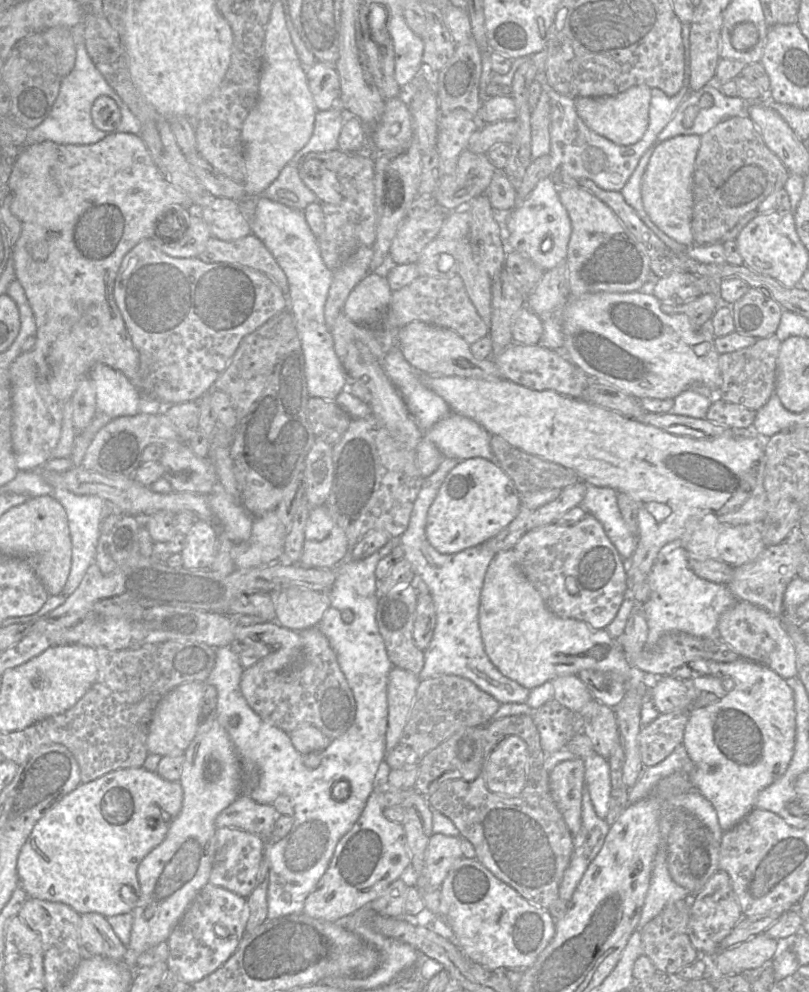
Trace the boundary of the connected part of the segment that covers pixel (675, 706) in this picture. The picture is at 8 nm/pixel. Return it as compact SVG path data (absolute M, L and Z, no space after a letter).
M660 676L649 690L649 698L660 714L690 710L694 702L694 690L687 681L672 676Z

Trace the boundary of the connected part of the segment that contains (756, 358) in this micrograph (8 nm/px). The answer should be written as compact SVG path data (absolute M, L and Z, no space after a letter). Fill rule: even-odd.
M773 334L757 339L749 347L720 354L721 385L715 397L719 397L727 402L743 405L754 411L763 407L775 392L777 359L781 342Z

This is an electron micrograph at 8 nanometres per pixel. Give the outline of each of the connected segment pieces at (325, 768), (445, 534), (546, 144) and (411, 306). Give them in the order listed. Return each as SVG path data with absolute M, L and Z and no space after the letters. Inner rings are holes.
M391 538L385 546L368 558L341 562L334 569L335 582L328 592L330 607L325 611L317 626L336 652L340 669L345 675L356 702L356 717L353 725L342 736L333 739L328 747L322 751L322 760L317 768L306 767L303 762L304 755L295 749L289 734L262 720L248 705L240 690L244 668L241 665L239 649L236 648L236 645L216 648L216 663L206 683L213 685L217 690L215 718L227 731L240 759L252 762L257 768L258 782L256 787L250 791L249 797L259 804L272 804L279 795L286 795L294 808L290 832L271 844L265 841L264 858L268 861L267 919L276 919L302 912L306 898L326 872L338 842L357 822L369 796L375 789L376 773L386 757L387 685L389 673L394 667L388 657L386 645L376 621L378 580L375 576L375 569L379 560L390 555L398 546L399 538ZM342 610L353 612L353 622L347 624L342 620ZM233 716L240 717L240 723L236 727L230 724L230 719ZM341 780L349 783L350 794L347 798L336 800L332 797L332 787Z
M481 457L460 461L445 477L427 514L426 537L442 554L454 554L487 542L518 514L521 495L499 464Z
M542 90L539 100L531 110L531 159L550 153L550 99L546 91Z
M459 274L444 279L419 276L399 291L392 290L392 293L391 308L400 327L414 321L421 321L451 329L470 345L489 334L489 326L471 302Z

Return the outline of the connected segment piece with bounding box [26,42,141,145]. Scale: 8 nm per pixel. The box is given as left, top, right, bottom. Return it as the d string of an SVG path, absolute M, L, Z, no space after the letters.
M85 42L75 45L75 66L73 70L63 78L58 97L47 118L39 126L30 130L26 145L44 141L52 141L57 144L89 145L100 141L107 133L99 130L94 125L91 117L93 103L100 96L113 98L120 109L121 119L116 129L117 132L140 135L140 121L107 83L104 76L93 63L87 53Z

